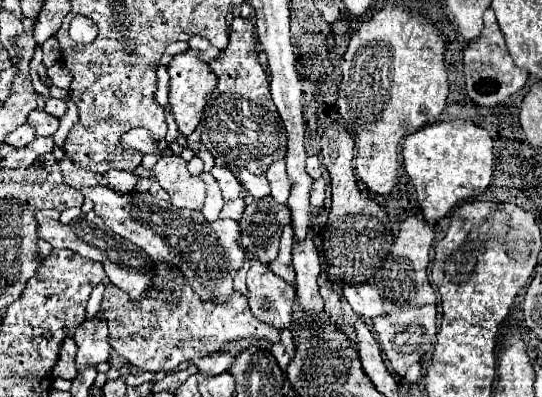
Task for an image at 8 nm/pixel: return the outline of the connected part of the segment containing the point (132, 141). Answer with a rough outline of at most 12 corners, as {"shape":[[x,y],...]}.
{"shape":[[146,128],[120,136],[122,148],[162,154]]}

